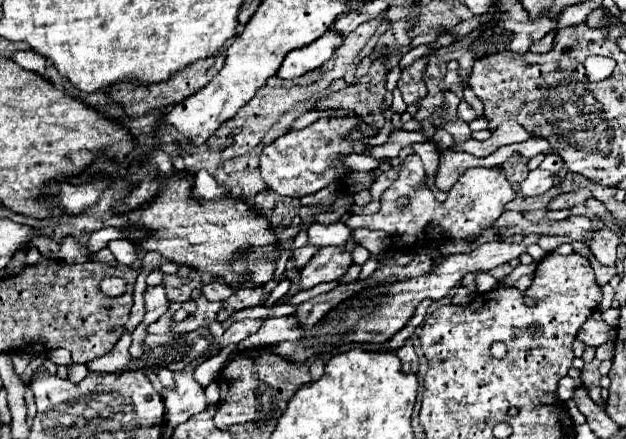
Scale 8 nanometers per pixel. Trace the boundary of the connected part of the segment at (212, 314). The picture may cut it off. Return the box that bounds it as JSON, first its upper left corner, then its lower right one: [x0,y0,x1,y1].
[171,295,221,333]

